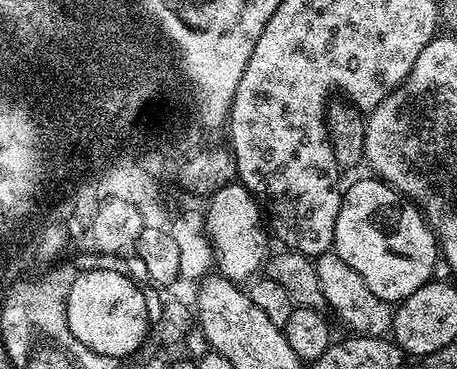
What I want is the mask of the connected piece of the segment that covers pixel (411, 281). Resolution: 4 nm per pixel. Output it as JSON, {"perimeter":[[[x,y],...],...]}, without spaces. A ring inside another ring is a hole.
{"perimeter":[[[376,176],[361,178],[344,187],[339,208],[339,220],[335,220],[335,236],[332,253],[347,264],[359,276],[363,276],[363,284],[379,296],[379,300],[390,304],[403,301],[411,292],[423,288],[434,277],[433,269],[439,266],[439,243],[437,235],[424,213],[399,190],[394,190],[388,182],[382,182]]]}

